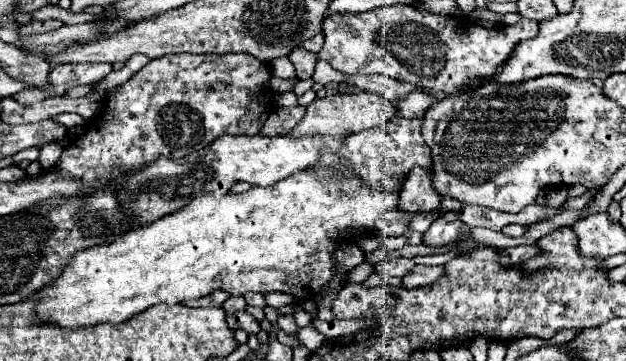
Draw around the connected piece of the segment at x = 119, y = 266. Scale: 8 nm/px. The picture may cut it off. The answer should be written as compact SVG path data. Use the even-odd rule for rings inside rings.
M306 170L266 188L252 186L244 194L228 192L222 198L204 194L178 212L124 232L110 244L76 252L58 280L34 294L34 324L54 324L70 330L96 324L120 324L150 306L174 306L188 298L208 296L214 290L224 290L230 296L244 296L246 292L286 292L298 300L314 300L334 276L330 252L340 246L340 230L364 228L366 232L380 230L388 236L400 236L408 230L412 216L400 212L396 204L396 192L376 192L348 174L342 180L328 178L320 182Z

